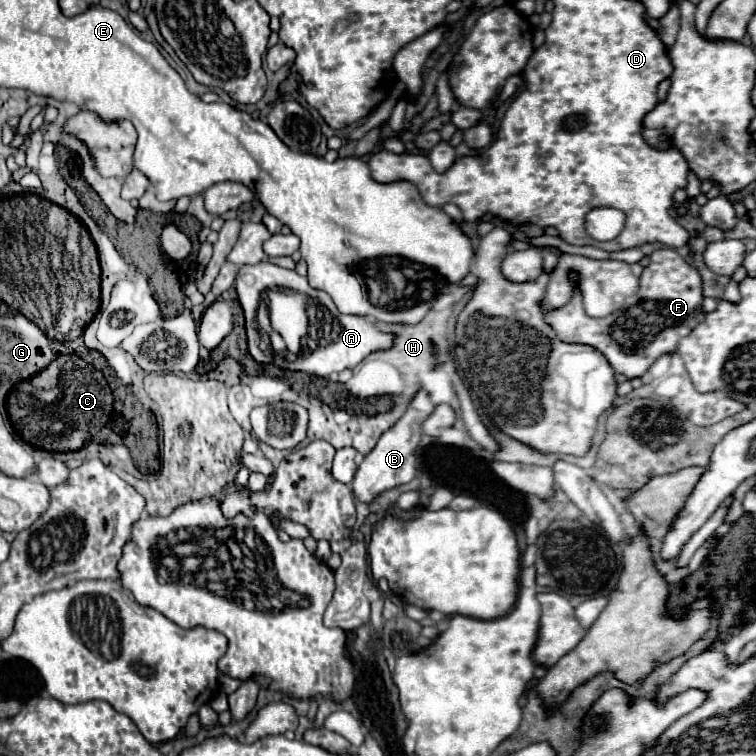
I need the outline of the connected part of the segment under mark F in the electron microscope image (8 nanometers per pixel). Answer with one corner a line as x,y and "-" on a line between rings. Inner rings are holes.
657,249
639,277
639,291
627,299
623,309
603,319
593,319
585,313
581,297
575,293
565,307
545,311
545,323
553,327
563,343
585,343
599,349
617,373
633,379
643,377
661,355
677,351
677,343
705,319
701,303
703,279
699,269
689,265
675,249

